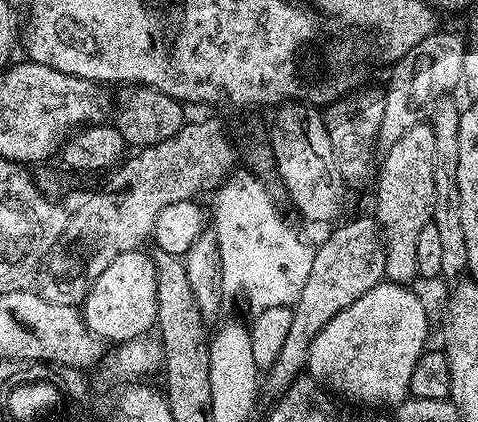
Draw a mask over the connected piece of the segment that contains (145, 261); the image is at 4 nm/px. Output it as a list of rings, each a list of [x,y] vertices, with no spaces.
[[[128,249],[122,251],[109,265],[105,268],[105,273],[93,281],[89,293],[83,298],[81,304],[81,314],[83,323],[87,326],[98,339],[102,339],[104,344],[122,345],[128,343],[131,339],[137,339],[148,334],[147,330],[156,326],[158,317],[158,305],[155,301],[157,295],[157,277],[156,277],[156,260],[151,260],[141,249]]]

